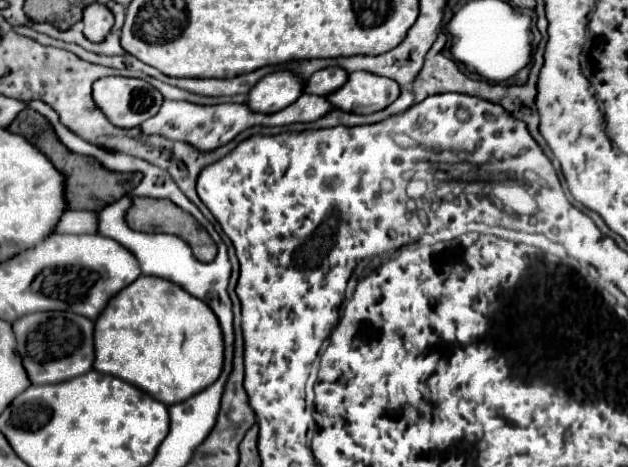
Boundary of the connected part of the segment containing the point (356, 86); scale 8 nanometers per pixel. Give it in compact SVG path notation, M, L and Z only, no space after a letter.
M355 72L349 74L341 92L333 92L333 96L329 96L329 102L345 112L373 114L395 102L399 92L401 88L395 80L373 76L371 72Z

